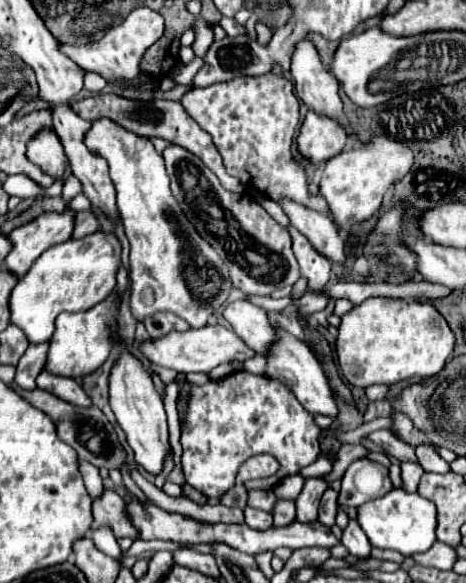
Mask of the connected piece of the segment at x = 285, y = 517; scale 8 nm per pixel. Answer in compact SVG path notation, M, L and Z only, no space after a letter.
M278 499L276 507L272 509L274 525L284 527L294 521L294 499Z

